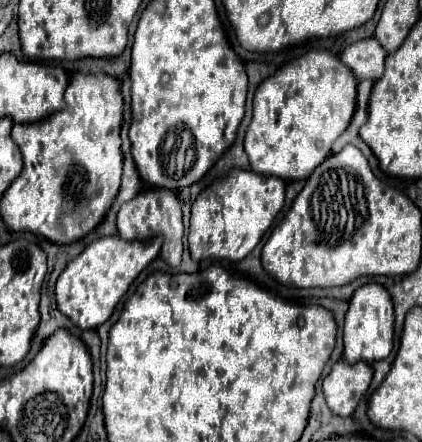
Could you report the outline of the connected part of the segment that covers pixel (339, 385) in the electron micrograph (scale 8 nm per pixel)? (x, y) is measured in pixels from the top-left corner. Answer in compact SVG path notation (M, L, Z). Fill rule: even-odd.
M339 360L333 364L329 376L323 380L323 394L329 408L337 416L351 416L361 396L367 392L373 378L373 368L367 362L347 364Z

